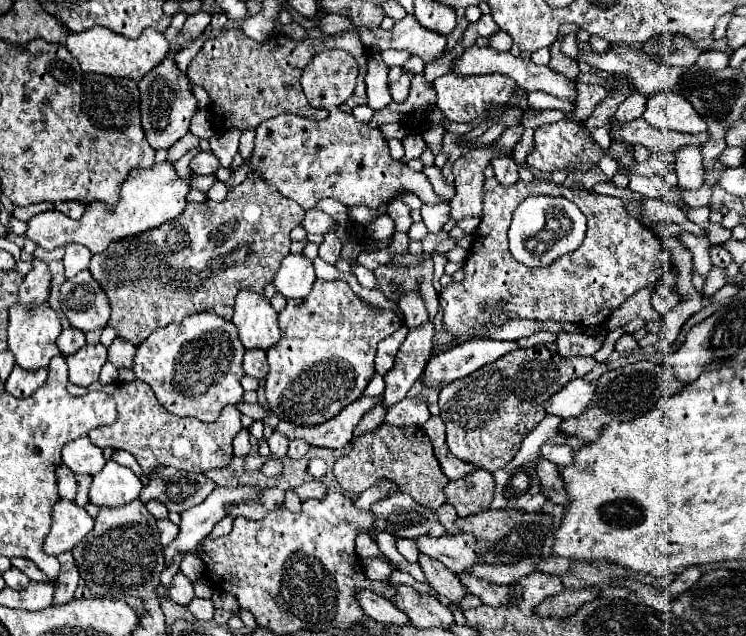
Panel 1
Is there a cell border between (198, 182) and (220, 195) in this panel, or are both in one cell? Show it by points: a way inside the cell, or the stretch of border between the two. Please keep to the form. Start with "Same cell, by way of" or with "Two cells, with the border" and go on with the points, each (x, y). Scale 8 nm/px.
Two cells, with the border (206, 192), (217, 181)

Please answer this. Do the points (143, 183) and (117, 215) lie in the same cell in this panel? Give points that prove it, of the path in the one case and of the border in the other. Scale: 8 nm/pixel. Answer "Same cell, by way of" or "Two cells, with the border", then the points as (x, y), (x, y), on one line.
Same cell, by way of (135, 202)

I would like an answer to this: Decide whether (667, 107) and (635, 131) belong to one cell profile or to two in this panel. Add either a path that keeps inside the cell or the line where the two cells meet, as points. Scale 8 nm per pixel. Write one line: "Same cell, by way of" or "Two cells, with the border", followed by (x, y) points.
Two cells, with the border (643, 117), (648, 124), (663, 131), (674, 131), (691, 135), (708, 131)

